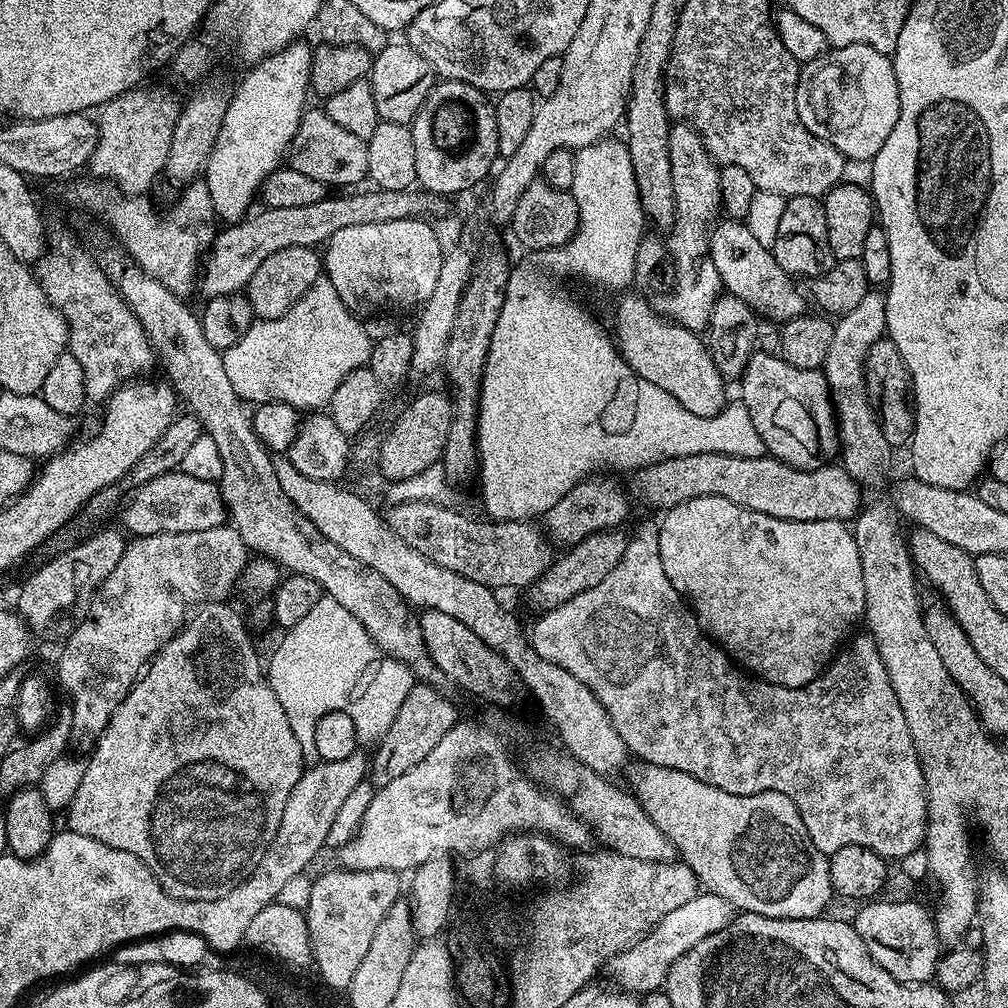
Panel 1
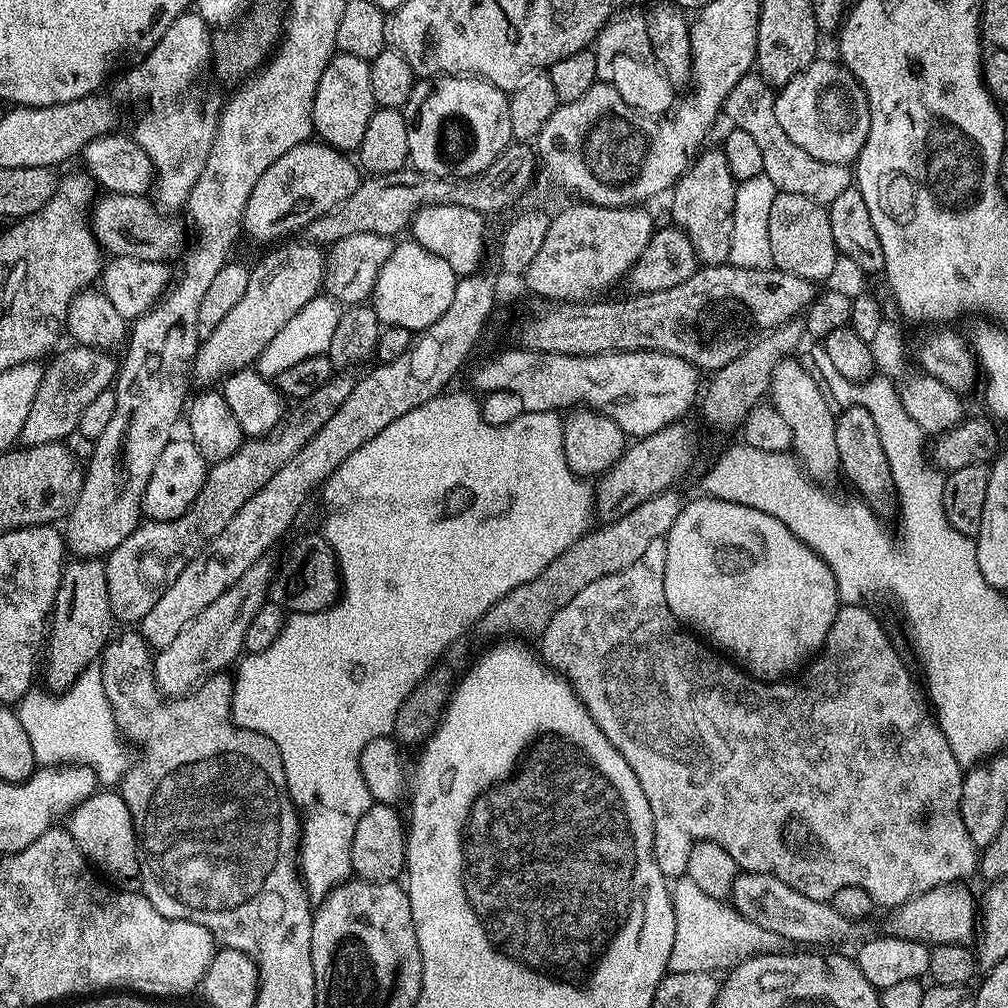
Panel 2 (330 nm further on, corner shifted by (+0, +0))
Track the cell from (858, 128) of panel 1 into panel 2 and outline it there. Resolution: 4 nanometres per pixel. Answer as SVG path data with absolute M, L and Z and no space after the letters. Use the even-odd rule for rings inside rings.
M817 58L808 69L783 85L775 93L774 114L778 114L778 126L782 126L786 138L790 138L794 146L802 146L810 158L848 166L856 161L866 142L870 114L863 88L847 68L833 60Z

